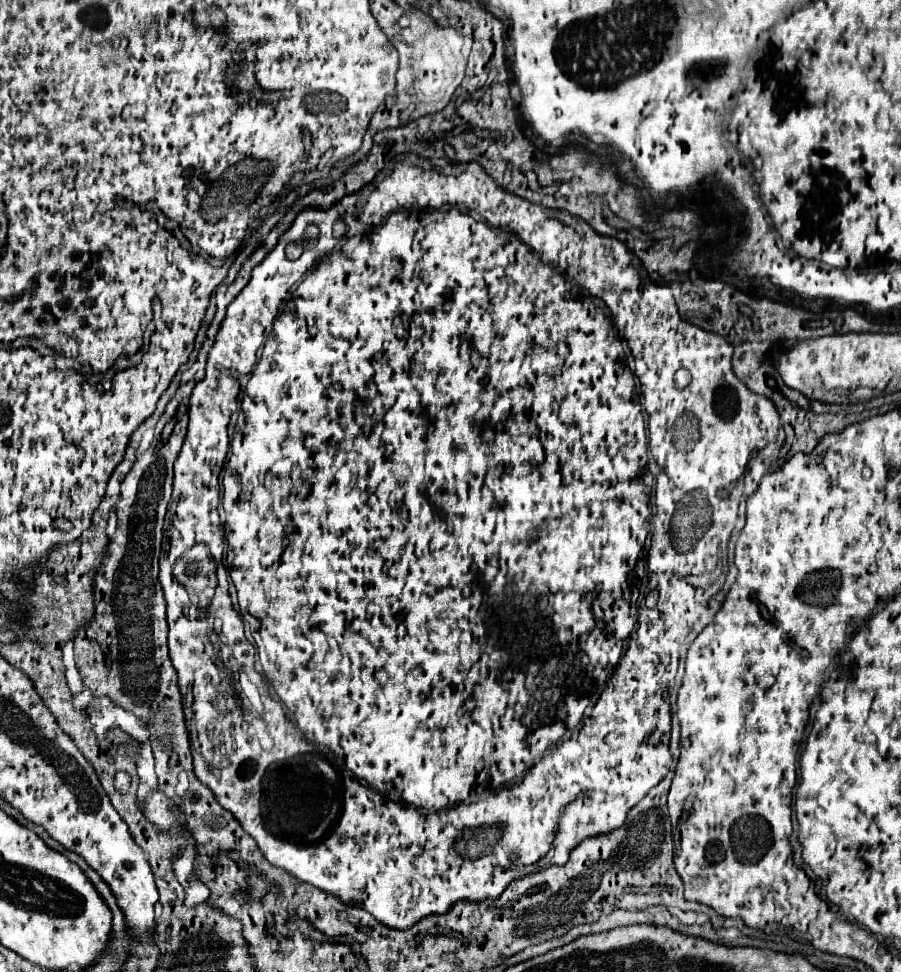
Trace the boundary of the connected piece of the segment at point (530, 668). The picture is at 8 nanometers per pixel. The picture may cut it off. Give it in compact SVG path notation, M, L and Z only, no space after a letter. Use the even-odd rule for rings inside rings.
M399 155L399 157L395 157L395 159L393 159L393 161L389 161L389 163L387 163L387 165L385 165L385 169L383 169L383 171L381 171L381 173L379 173L379 175L377 175L377 177L375 177L375 179L373 179L373 181L371 181L371 183L367 183L367 185L365 185L365 187L363 187L363 189L361 189L361 191L357 191L357 193L353 193L353 195L345 195L345 197L343 197L343 199L341 199L341 201L337 201L337 205L333 205L333 207L331 207L331 209L329 209L329 211L321 211L321 209L305 209L305 211L303 211L303 213L299 213L299 215L297 215L297 219L295 219L295 221L293 221L293 227L291 227L291 229L289 229L289 231L287 231L287 233L285 233L285 235L281 235L281 239L279 239L279 243L277 243L277 247L275 247L275 249L273 249L273 251L271 251L271 253L269 253L269 255L267 255L267 259L265 259L265 261L263 261L263 263L261 263L261 265L259 265L259 267L255 267L255 269L253 269L253 273L251 273L251 281L249 281L249 283L247 283L247 285L245 285L245 289L243 289L243 291L241 291L241 293L239 293L239 295L237 295L237 297L235 297L235 299L233 299L233 301L231 301L231 303L229 303L229 307L227 307L227 315L225 315L225 319L223 319L223 323L221 323L221 331L219 331L219 337L217 337L217 341L215 341L215 345L213 345L213 349L211 349L211 353L209 353L209 359L207 359L207 373L205 373L205 379L203 379L203 381L201 381L201 383L197 383L197 387L195 387L195 389L193 389L193 395L191 395L191 403L189 403L189 431L187 431L187 437L185 437L185 443L183 443L183 447L181 447L181 451L179 451L179 457L177 457L177 461L175 461L175 467L173 467L173 473L175 473L175 479L173 479L173 501L171 501L171 503L175 503L175 513L173 513L173 523L171 523L171 529L170 529L170 528L169 528L169 529L168 529L168 530L167 530L167 531L166 531L166 532L165 532L165 536L164 536L164 540L163 540L163 544L162 544L162 545L163 545L163 547L162 547L162 552L161 552L161 556L160 556L160 561L159 561L159 568L160 568L160 572L159 572L159 581L160 581L160 583L161 583L161 585L162 585L162 588L163 588L163 592L164 592L164 598L165 598L165 601L166 601L166 616L167 616L167 623L168 623L168 628L169 628L169 630L168 630L168 648L169 648L169 657L171 657L171 663L173 663L173 667L175 667L175 671L177 671L177 675L179 675L179 683L189 683L189 685L191 685L191 695L193 695L193 705L191 705L191 709L193 709L193 721L191 721L191 729L189 729L189 743L191 743L191 753L193 753L193 765L195 765L195 775L197 775L197 779L199 779L199 781L203 781L203 785L207 785L207 787L209 787L209 789L211 789L211 793L213 793L213 795L215 795L215 799L217 799L217 803L219 803L219 805L221 805L221 807L223 807L223 809L227 809L227 811L229 811L229 813L233 813L233 817L235 817L235 819L237 819L237 821L239 821L239 825L241 825L241 827L243 827L243 829L245 829L245 831L247 831L247 833L249 833L249 835L251 835L251 837L253 837L253 839L255 839L255 843L257 843L257 847L259 847L259 849L261 849L261 853L263 853L263 855L265 855L265 859L267 859L267 861L269 861L269 863L271 863L271 865L273 865L273 867L281 867L281 869L283 869L283 871L287 871L287 873L289 873L289 875L293 875L293 877L297 877L297 879L299 879L299 881L303 881L303 883L309 883L309 885L313 885L313 887L317 887L317 889L321 889L321 891L325 891L325 893L331 893L331 895L335 895L335 897L339 897L339 899L341 899L341 901L343 901L343 903L345 903L345 905L355 905L355 907L361 907L361 909L365 909L365 911L367 911L367 913L371 913L371 915L373 915L373 917L375 917L375 919L377 919L377 921L381 921L381 923L383 923L383 925L387 925L387 927L393 927L393 929L409 929L409 927L411 927L411 925L415 925L415 923L417 923L417 921L421 921L421 919L423 919L423 917L427 917L427 915L441 915L441 913L445 913L445 911L449 911L449 907L451 907L451 905L453 905L453 903L455 903L455 901L461 901L461 899L465 899L465 901L485 901L485 899L497 899L497 897L499 897L499 895L501 895L501 893L503 893L503 889L505 889L505 887L507 887L507 885L509 885L509 883L511 883L511 881L515 881L515 879L519 879L519 877L523 877L523 875L527 875L527 873L535 873L535 871L539 871L539 869L545 869L545 867L549 867L549 863L551 863L551 865L563 865L563 863L565 863L565 861L567 861L567 859L569 859L569 853L571 853L571 849L575 849L575 847L577 847L577 845L579 845L579 843L581 843L581 841L583 841L583 839L587 839L587 837L593 837L593 835L597 835L597 833L607 833L607 831L613 831L613 829L617 829L617 827L621 827L621 825L623 825L623 821L625 821L625 815L627 815L627 811L629 811L629 809L631 809L631 807L633 807L633 805L637 805L637 803L639 803L639 801L641 801L641 799L643 799L643 797L645 797L645 795L647 795L647 793L649 793L649 789L651 789L651 787L655 787L655 785L657 785L657 783L659 783L659 781L661 781L661 779L663 779L663 777L665 777L665 775L667 775L667 773L669 773L669 769L671 769L671 763L673 763L673 755L671 755L671 751L669 751L669 737L671 737L671 707L669 707L669 691L671 691L671 687L673 687L673 679L675 679L675 673L677 673L677 643L683 643L683 639L685 639L685 637L687 637L687 635L689 635L689 633L691 633L691 629L693 629L693 625L695 625L695 621L697 621L697 619L699 619L699 615L701 615L701 613L703 613L703 609L705 609L705 607L707 607L707 603L709 603L709 599L711 599L711 597L713 597L713 595L717 595L717 593L719 593L719 591L721 591L721 589L723 589L723 577L721 577L721 573L719 573L719 541L723 541L723 537L729 537L729 538L730 538L730 536L731 536L731 534L732 534L732 531L733 531L733 529L734 529L734 527L735 527L735 523L736 523L736 520L737 520L737 515L738 515L738 506L739 506L739 505L737 505L737 503L739 503L739 499L741 499L741 495L743 495L743 479L745 479L745 473L747 473L747 465L749 465L749 459L751 459L751 457L753 457L753 453L755 453L755 451L761 451L761 449L765 449L765 445L767 445L767 443L771 443L771 441L775 441L775 439L777 439L777 431L779 431L779 413L777 413L777 409L775 409L775 405L773 405L773 401L769 401L769 399L767 399L767 397L761 397L761 395L755 395L755 393L751 393L751 391L749 391L749 389L747 389L747 387L745 387L745 385L743 385L743 383L741 383L741 381L739 381L739 379L737 379L737 377L735 377L735 373L733 373L733 369L731 369L731 355L733 355L733 351L731 351L731 345L727 345L727 341L725 341L725 339L723 339L723 337L719 337L719 335L715 335L715 333L707 333L707 331L703 331L703 329L699 329L699 327L695 327L695 325L691 325L691 323L687 323L687 321L683 321L683 319L681 319L681 317L679 317L679 311L677 311L677 305L675 305L675 299L673 299L673 295L671 295L671 291L669 291L669 289L667 289L667 287L661 287L661 285L657 285L657 283L653 283L653 281L651 281L651 279L649 279L649 277L647 277L647 271L645 271L645 267L643 267L643 265L641 265L641 261L639 261L639 259L637 259L637 257L635 257L635 253L633 253L633 251L629 251L629 249L627 249L627 247L625 247L625 245L623 245L623 243L621 243L621 241L619 241L619 239L615 239L615 237L601 237L601 235L599 235L599 233L595 233L595 231L593 231L593 229L591 229L591 227L589 227L589 225L587 225L587 223L585 223L585 221L583 221L583 219L581 219L581 217L575 217L575 215L571 215L571 213L563 213L563 211L555 211L555 209L547 209L547 207L537 207L537 205L533 205L533 203L529 203L529 201L525 201L525 199L521 199L521 197L517 197L517 195L514 195L514 194L512 194L512 193L510 193L510 192L509 192L509 191L507 191L507 190L506 190L506 189L505 189L505 188L502 188L502 187L499 187L499 185L495 185L495 182L494 182L494 181L493 181L493 179L492 179L492 178L491 178L491 177L490 177L490 176L489 176L489 175L487 175L487 173L485 173L485 171L483 171L483 167L481 167L481 165L479 165L479 163L475 163L475 161L471 161L471 163L445 163L445 161L443 161L443 159L433 159L433 161L429 161L429 159L419 159L419 157L417 157L417 155ZM449 203L451 203L451 205L457 205L457 207L463 207L463 209L465 209L465 211L469 211L469 213L471 213L471 215L475 215L475 217L481 217L481 219L485 219L485 221L487 221L487 223L489 223L489 225L491 225L491 227L489 227L489 225L487 225L487 223L483 223L483 221L477 221L477 219L473 219L473 217L471 217L471 215L469 215L469 213L463 213L463 211L459 211L459 209L457 209L457 207L443 207L443 205L449 205ZM347 215L349 215L349 217L371 217L371 223L379 223L379 221L381 221L381 223L379 223L379 225L359 225L359 221L351 221L351 225L347 225L347 241L335 241L335 235L333 235L333 225L335 225L335 223L337 223L337 221L339 221L339 219L343 219L343 217L347 217ZM543 221L551 221L551 225L547 225L547 229L545 229L545 231L543 231ZM309 225L315 225L315 227L319 227L319 237L317 237L317 241L313 241L313 243L311 243L311 247L307 247L307 249L305 249L305 251L303 251L303 255L301 255L301 257L299 257L299 259L295 259L295 261L291 261L291 259L287 259L287 257L285 257L285 249L287 249L287 245L291 245L291 243L297 243L297 245L303 245L303 243L305 243L305 237L303 237L303 233L305 233L305 229L307 229L307 227L309 227ZM555 267L559 267L559 269L561 269L561 271L563 271L563 273L569 273L569 275L571 275L571 273L579 273L579 275L577 275L577 277L575 277L575 281L577 281L577 283L579 283L579 285L581 285L581 287L583 287L583 289L587 289L587 291L589 291L589 293L591 293L591 295L595 295L595 297L597 297L597 299L595 299L595 297L591 297L591 295L589 295L589 293L587 293L587 291L583 291L583 289L577 289L577 287L573 287L573 285L571 285L571 283L567 283L567 281L565 281L565 279L563 279L563 275L561 275L561 273L559 273L559 269L555 269ZM603 305L605 305L605 307L607 307L607 309L609 309L609 311L611 311L611 319L613 319L613 323L615 323L615 329L617 329L617 331L619 331L619 333L621 333L621 337L623 337L623 339L625 339L625 341L627 341L627 345L629 345L629 349L631 349L631 353L633 353L633 359L635 359L635 377L637 377L637 379L639 379L639 383L641 383L641 393L643 393L643 397L645 397L645 411L647 411L647 415L649 415L649 451L651 451L651 453L653 453L653 457L655 457L655 463L657 463L657 465L659 465L659 469L663 469L663 473L661 473L661 475L659 475L659 477L657 477L657 493L655 493L655 503L657 503L657 513L655 513L655 515L653 515L653 519L651 519L651 535L653 535L653 537L651 537L651 551L649 551L649 559L647 559L647 563L649 563L649 565L647 565L647 569L649 569L649 589L653 589L653 591L657 591L657 593L659 593L659 601L657 601L657 607L655 607L655 609L643 609L643 611L639 611L639 599L641 599L641 593L639 593L639 591L641 591L641 583L639 583L639 577L637 577L637 563L639 563L639 559L641 559L641 553L643 553L643 545L645 545L645 537L647 537L647 533L649 533L649 531L647 531L647 527L649 527L649 523L647 523L647 519L649 519L649 517L651 517L651 485L653 485L653 477L651 477L651 473L649 473L649 467L647 467L647 465L649 465L649 453L647 453L647 451L645 451L645 423L643 423L643 415L641 415L641 401L639 401L639 395L637 395L637 389L635 389L635 379L633 379L633 373L631 373L631 369L629 369L629 365L627 365L627 363L625 363L625 351L623 351L623 345L621 345L621 341L619 341L619 339L617 339L617 333L615 333L615 329L613 329L613 325L611 325L611 321L609 321L609 317L605 317L605 313L603 313ZM679 369L687 369L687 371L689 371L689 373L691 373L691 383L689 383L689 385L687 385L687 387L685 387L685 389L683 389L683 391L677 391L677 387L675 387L675 385L673 385L673 375L675 375L675 373L677 373L677 371L679 371ZM251 371L253 371L253 375L251 375L251 379L249 379L249 383L247 383L247 389L245 389L245 391L243 391L243 393L241 393L241 409L239 409L239 417L237 417L237 425L235 425L235 431L233 431L233 441L231 441L231 455L229 455L229 463L227 463L227 471L225 471L225 477L223 477L223 509L225 509L225 533L224 533L224 529L223 529L223 526L222 526L222 524L221 524L221 523L219 523L219 513L217 513L217 507L219 507L219 503L221 503L221 493L219 493L219 475L221 475L221 471L223 471L223 463L225 463L225 457L227 457L227 443L229 443L229 435L227 435L227 425L229 425L229 421L231 421L231 417L233 417L233 413L235 413L235 411L237 411L237 407L239 407L239 381L237 381L237 377L235 377L235 375L247 375L247 373L251 373ZM672 517L689 517L689 519L691 519L691 521L693 521L693 519L695 519L695 521L697 521L697 519L701 519L701 517L703 517L703 519L705 519L705 517L707 517L707 519L711 519L711 521L712 521L712 522L713 522L713 524L715 524L715 525L714 525L714 526L715 526L715 527L716 527L716 530L717 530L717 536L718 536L718 537L703 537L703 523L701 523L701 529L699 529L699 537L693 537L693 527L681 527L681 531L677 531L677 525L671 525L671 520L672 520ZM225 539L227 539L227 555L225 555L225 563L227 563L227 568L225 568L225 566L224 566L224 564L223 564L223 553L224 553L224 543L225 543ZM573 541L583 541L583 545L579 545L579 547L571 547L571 543L573 543ZM197 543L205 543L205 545L207 545L207 546L209 546L209 547L210 547L210 552L211 552L211 554L212 554L212 556L213 556L213 558L214 558L214 559L215 559L215 561L216 561L216 563L217 563L217 570L216 570L216 574L217 574L217 581L218 581L218 584L217 584L217 589L215 589L215 595L213 595L213 599L211 599L211 603L209 603L209 605L207 605L207 607L197 607L197 605L195 605L195 603L193 603L193 601L191 601L191 599L190 599L190 597L189 597L189 594L188 594L188 592L187 592L187 591L186 591L186 589L185 589L185 588L184 588L184 587L183 587L183 585L181 585L181 583L178 583L178 582L177 582L177 580L176 580L176 579L175 579L175 577L174 577L174 576L173 576L173 567L174 567L174 564L175 564L175 563L176 563L176 561L177 561L177 559L178 559L178 558L180 558L180 557L181 557L181 556L182 556L182 554L183 554L183 552L184 552L184 551L187 551L187 550L189 550L189 549L191 549L191 547L193 547L193 545L194 545L194 544L197 544ZM227 569L229 569L229 575L231 575L231 579L233 579L233 585L235 585L235 589L237 589L237 597L239 597L239 607L240 607L240 608L241 608L241 610L240 610L240 611L235 611L235 609L233 609L233 605L231 605L231 599L229 599L229 591L228 591L228 590L229 590L229 583L228 583L228 570L227 570ZM237 612L238 612L238 613L239 613L239 615L240 615L240 618L241 618L241 620L242 620L242 622L243 622L243 624L244 624L244 635L243 635L243 633L241 633L241 627L237 627ZM249 642L250 642L250 643L251 643L251 644L252 644L252 645L253 645L253 646L254 646L254 648L255 648L255 650L256 650L256 653L255 653L255 655L252 655L252 658L245 658L245 657L249 657L249 647L247 647L247 643L249 643ZM579 647L583 647L583 649L585 649L585 647L587 647L587 651L589 651L589 649L591 649L591 647L595 647L595 681L591 681L591 673L583 673L583 657L579 657ZM219 651L231 651L231 659L229 659L229 663L225 663L225 659L223 659L223 657L221 657L221 653L219 653ZM241 667L243 667L243 669L245 669L245 667L246 667L246 669L247 669L247 670L246 670L246 673L247 673L247 676L248 676L248 678L250 678L250 676L251 676L251 677L253 677L253 678L254 678L254 679L257 679L257 680L258 680L258 683L259 683L259 684L258 684L258 685L259 685L259 686L258 686L258 687L257 687L257 691L259 691L259 705L257 705L257 707L255 707L255 705L253 705L253 701L251 701L251 699L249 699L249 697L247 697L247 695L245 695L245 693L243 693L243 691L241 691L241 683L239 683L239 675L241 675ZM309 741L311 741L311 742L313 742L313 743L319 743L319 745L323 745L323 747L327 747L327 749L325 749L325 751L327 751L327 753L325 753L325 755L321 755L321 749L319 749L319 755L317 755L317 753L315 753L315 745L313 745L313 743L309 743ZM339 757L341 757L341 759L343 759L343 761L345 761L345 765L347 765L347 769L349 769L349 773L343 773L343 775L341 775L341 773L339 773L339 775L327 775L327 773L337 773L337 771L341 771L341 769L335 769L335 767L333 767L333 761L337 761L337 763L339 763L339 761L341 761L341 759L339 759ZM261 779L263 779L263 811L271 811L271 813L265 813L265 821L263 821L263 813L261 813ZM411 883L419 883L419 887L421 887L421 889L419 889L419 897L413 897L413 891L411 891Z

